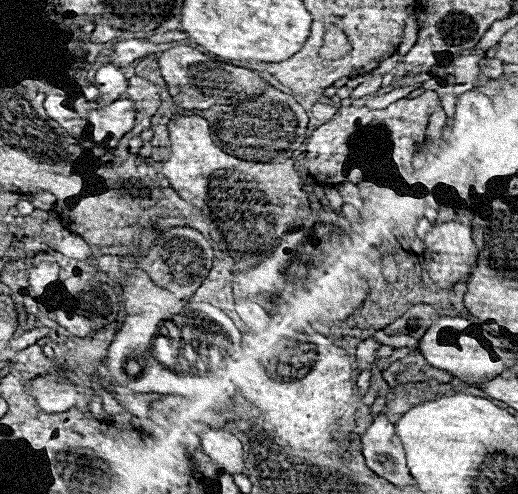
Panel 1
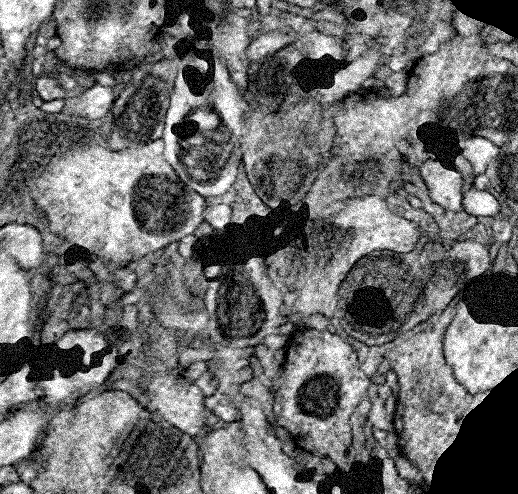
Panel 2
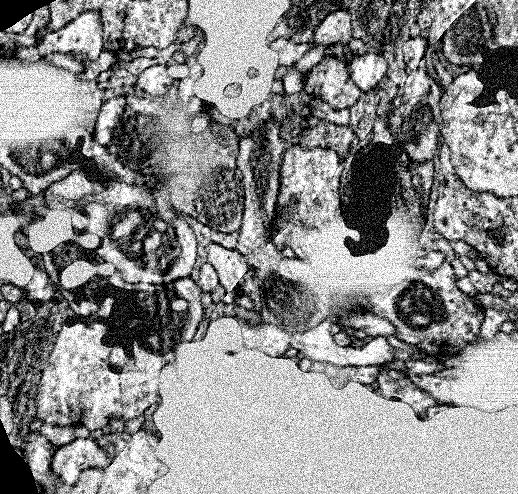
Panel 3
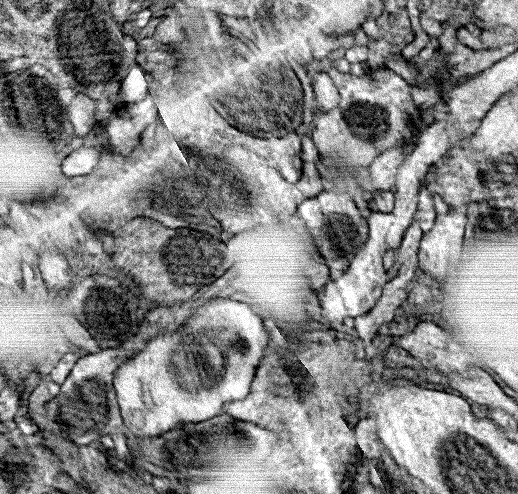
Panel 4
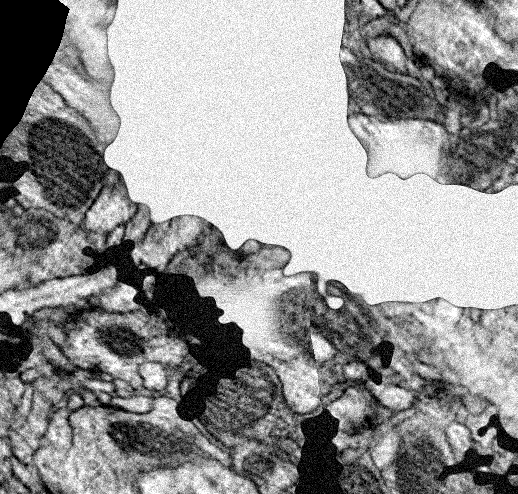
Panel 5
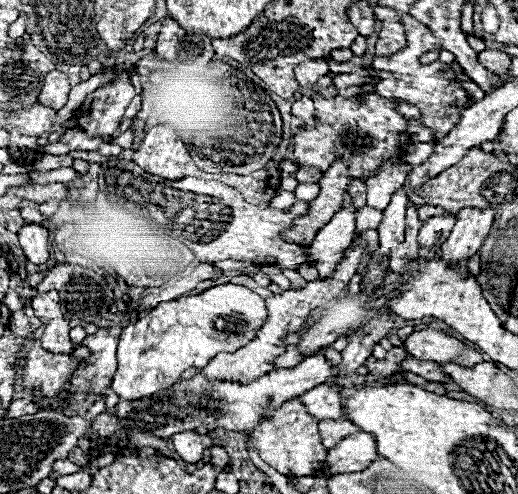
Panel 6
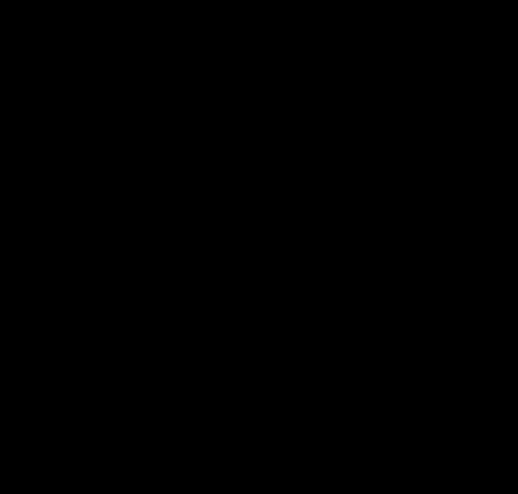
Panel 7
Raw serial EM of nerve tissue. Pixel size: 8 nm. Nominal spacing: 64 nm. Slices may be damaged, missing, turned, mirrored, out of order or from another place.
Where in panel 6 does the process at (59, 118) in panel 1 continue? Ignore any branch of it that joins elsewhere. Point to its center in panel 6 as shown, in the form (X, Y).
(55, 89)

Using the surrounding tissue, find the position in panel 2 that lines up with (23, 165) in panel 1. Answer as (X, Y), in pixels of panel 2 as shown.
(441, 84)

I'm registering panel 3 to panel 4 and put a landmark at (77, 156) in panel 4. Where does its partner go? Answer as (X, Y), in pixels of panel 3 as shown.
(292, 44)

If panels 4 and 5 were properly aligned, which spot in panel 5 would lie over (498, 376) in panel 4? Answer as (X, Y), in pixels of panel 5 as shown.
(78, 70)

